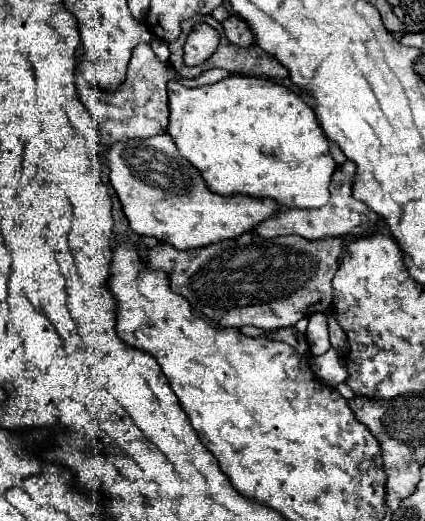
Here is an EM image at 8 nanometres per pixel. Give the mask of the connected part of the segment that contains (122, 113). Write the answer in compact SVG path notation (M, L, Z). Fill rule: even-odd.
M138 44L132 52L132 60L128 64L128 76L126 82L116 92L102 92L96 84L88 84L78 68L76 74L76 88L82 102L88 106L92 118L98 122L98 134L100 144L104 148L110 148L112 144L120 140L132 140L132 138L148 138L166 132L168 128L168 94L166 94L166 82L178 80L181 84L190 88L216 83L229 73L224 69L211 69L194 79L182 78L172 68L162 64L156 54L152 52L150 44Z

